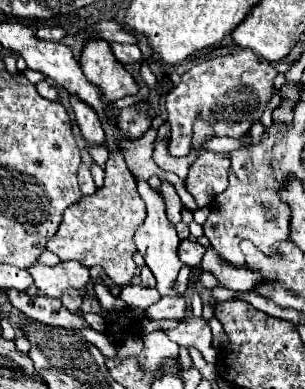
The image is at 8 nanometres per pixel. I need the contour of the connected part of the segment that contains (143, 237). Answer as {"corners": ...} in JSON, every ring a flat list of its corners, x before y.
{"corners":[[136,180,138,184,138,192,142,196,142,200,146,202,146,218,144,222,138,226,136,234,134,234,134,242,138,246,138,252,144,256,146,260,146,266,152,270,152,274,156,276,156,290,162,294,162,296,178,296,174,290,172,290,172,284,176,282,176,276,182,268,182,262,178,258,178,234,174,230,174,224,170,224,168,216,166,216,166,206,164,206,164,198,162,198,162,192,160,190,154,190,146,180]]}

